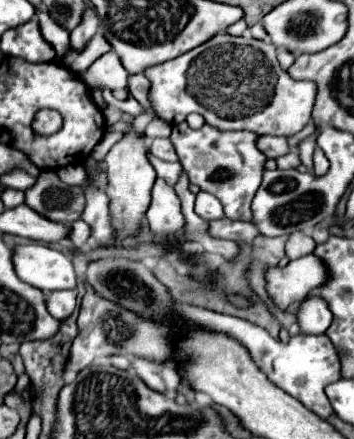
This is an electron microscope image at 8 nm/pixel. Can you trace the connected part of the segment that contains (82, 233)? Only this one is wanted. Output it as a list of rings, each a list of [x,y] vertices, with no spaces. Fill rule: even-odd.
[[[78,220],[78,222],[70,224],[70,228],[72,228],[72,236],[70,236],[72,244],[76,244],[76,246],[88,244],[88,240],[92,236],[92,230],[90,230],[90,226],[84,220]]]

